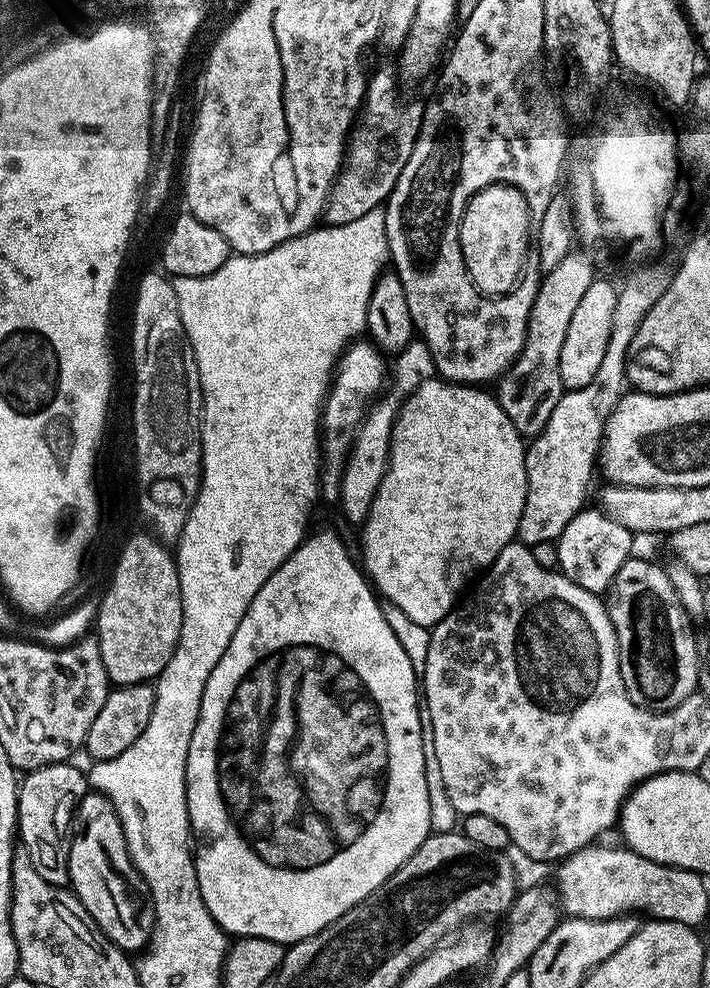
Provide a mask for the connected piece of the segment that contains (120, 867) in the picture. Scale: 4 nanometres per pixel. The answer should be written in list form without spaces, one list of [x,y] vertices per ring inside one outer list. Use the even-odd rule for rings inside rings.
[[[95,790],[83,796],[80,805],[76,807],[72,822],[72,841],[68,847],[68,884],[70,891],[82,902],[82,906],[86,906],[90,918],[94,918],[102,934],[106,934],[108,940],[113,940],[125,954],[136,951],[139,953],[152,939],[156,915],[152,909],[148,887],[130,858],[124,831],[110,798]]]

